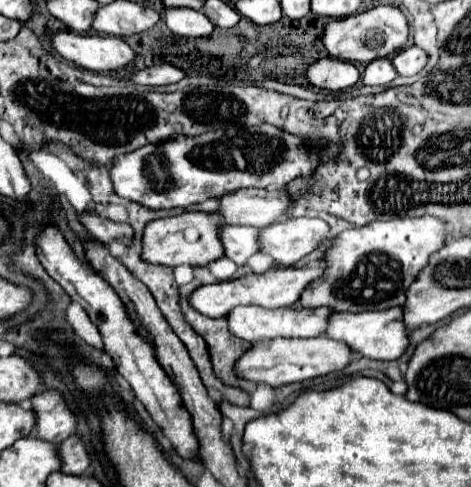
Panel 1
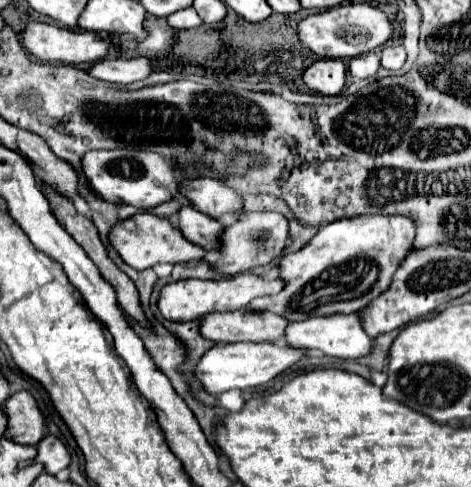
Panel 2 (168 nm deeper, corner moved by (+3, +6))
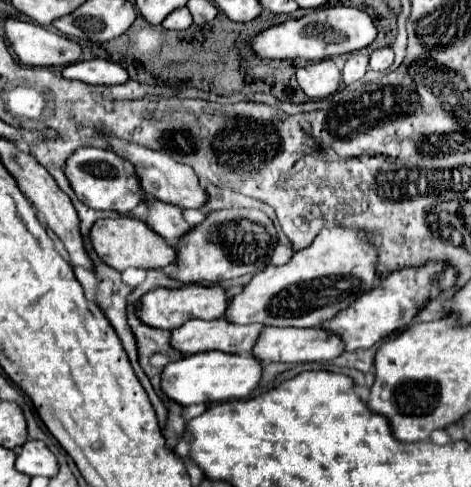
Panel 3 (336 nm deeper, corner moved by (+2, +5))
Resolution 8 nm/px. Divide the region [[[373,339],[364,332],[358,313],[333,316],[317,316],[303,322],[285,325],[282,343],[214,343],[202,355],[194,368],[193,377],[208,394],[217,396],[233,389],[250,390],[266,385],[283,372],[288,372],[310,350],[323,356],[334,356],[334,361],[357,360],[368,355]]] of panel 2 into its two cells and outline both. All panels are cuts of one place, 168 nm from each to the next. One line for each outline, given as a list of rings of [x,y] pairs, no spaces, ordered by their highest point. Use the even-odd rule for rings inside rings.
[[[358,313],[340,314],[333,316],[317,316],[303,322],[291,322],[285,325],[282,344],[299,351],[318,351],[323,356],[334,356],[334,361],[357,360],[368,355],[373,347],[373,339],[364,332]]]
[[[214,343],[202,355],[194,368],[193,377],[208,394],[217,396],[233,389],[250,390],[266,385],[294,367],[307,351],[299,351],[282,343]]]

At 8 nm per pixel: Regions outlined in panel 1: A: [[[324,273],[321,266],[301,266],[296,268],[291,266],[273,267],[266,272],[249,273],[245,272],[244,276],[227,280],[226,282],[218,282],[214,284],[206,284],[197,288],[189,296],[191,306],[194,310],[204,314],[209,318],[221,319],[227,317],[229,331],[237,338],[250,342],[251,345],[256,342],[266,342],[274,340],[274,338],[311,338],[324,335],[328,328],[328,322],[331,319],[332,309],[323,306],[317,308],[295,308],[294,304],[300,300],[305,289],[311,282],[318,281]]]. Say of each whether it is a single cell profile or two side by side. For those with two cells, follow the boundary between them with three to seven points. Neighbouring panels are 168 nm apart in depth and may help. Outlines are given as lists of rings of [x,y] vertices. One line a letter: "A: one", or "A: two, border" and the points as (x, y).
A: two, border (293, 307), (291, 305), (271, 308), (253, 304), (239, 305), (227, 317)

